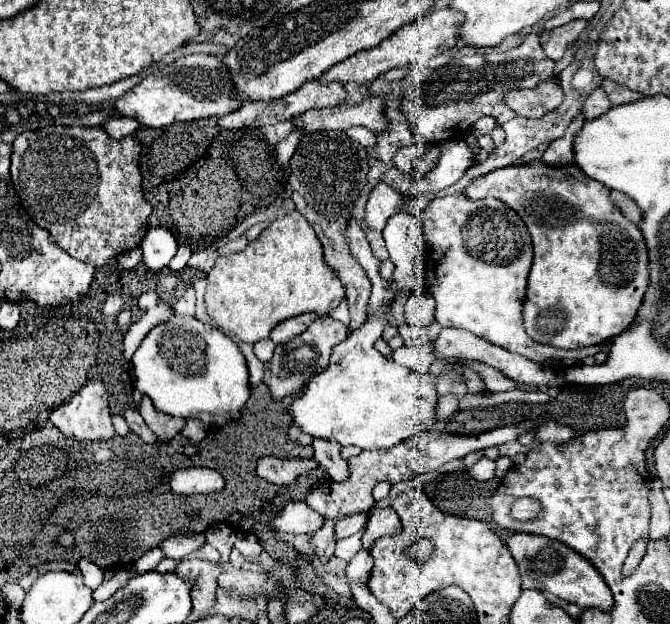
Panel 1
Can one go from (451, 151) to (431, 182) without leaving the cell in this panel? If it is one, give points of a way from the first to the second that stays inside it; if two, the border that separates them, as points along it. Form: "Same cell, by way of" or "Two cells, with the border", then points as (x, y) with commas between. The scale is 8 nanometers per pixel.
Same cell, by way of (444, 168)

